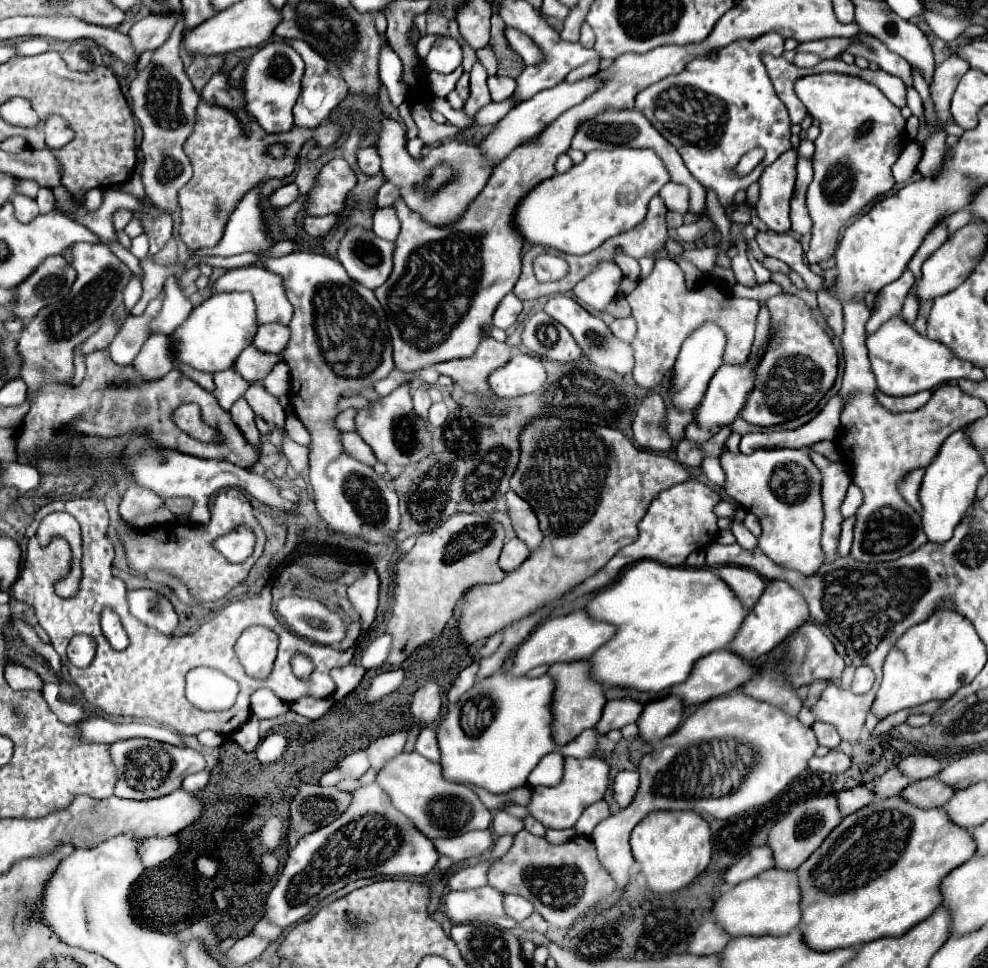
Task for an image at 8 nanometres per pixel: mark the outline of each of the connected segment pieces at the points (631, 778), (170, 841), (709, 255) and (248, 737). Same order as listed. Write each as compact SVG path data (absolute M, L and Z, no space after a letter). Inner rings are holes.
M620 771L614 779L614 797L620 807L628 807L638 791L638 773L636 771Z
M168 835L168 837L144 839L138 853L146 867L158 867L162 861L174 857L178 853L178 849L180 849L178 835Z
M702 247L702 249L686 249L684 257L688 261L692 261L702 273L712 271L712 267L716 265L716 257L718 257L718 247Z
M252 715L248 721L242 723L242 727L232 735L232 739L240 745L240 747L248 747L248 751L254 751L256 745L260 743L260 733L258 733L258 719Z

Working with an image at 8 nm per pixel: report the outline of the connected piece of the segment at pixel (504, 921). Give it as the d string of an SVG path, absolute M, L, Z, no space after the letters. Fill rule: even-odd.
M482 887L472 891L450 891L444 897L444 911L454 923L494 923L502 929L516 927L516 921L504 913L504 893L494 887Z

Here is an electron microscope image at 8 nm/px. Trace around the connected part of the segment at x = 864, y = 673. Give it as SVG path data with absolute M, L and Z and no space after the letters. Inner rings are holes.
M864 665L864 667L858 667L850 691L852 691L852 693L868 693L870 687L872 687L872 683L874 683L874 673L872 673L872 669L866 667L866 665Z

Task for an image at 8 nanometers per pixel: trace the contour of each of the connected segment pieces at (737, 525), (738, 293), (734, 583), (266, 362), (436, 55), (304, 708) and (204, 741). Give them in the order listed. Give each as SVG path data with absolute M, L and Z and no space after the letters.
M732 517L732 523L730 523L730 531L734 533L734 537L736 537L736 543L740 545L740 547L744 547L744 549L754 549L756 547L756 543L758 543L758 539L744 527L744 523L740 523L740 521L734 521L736 517Z
M762 283L762 285L756 285L756 287L744 287L744 285L736 285L732 289L732 295L734 297L750 297L750 299L756 299L756 301L766 301L774 295L782 293L782 287L776 285L776 283Z
M722 565L716 573L732 587L732 591L748 609L752 609L758 603L760 595L766 589L766 579L760 577L756 571L750 571L748 567Z
M250 345L240 353L234 367L246 381L264 381L266 375L272 371L272 367L280 363L280 359L282 359L280 355L270 355Z
M442 35L434 41L430 53L426 55L426 67L438 73L452 73L462 65L462 47L456 39Z
M306 697L306 699L298 699L294 703L290 703L290 709L310 721L320 719L330 707L334 705L332 699L316 699L316 697Z
M204 730L198 735L198 741L202 745L215 748L220 746L225 740L223 735L212 733L210 730Z

